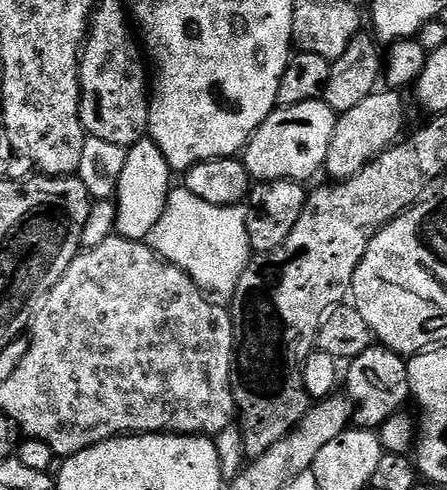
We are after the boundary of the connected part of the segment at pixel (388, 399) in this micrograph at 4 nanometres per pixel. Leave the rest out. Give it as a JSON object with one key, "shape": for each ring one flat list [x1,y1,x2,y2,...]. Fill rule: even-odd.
{"shape":[[374,345,352,359,348,367,343,375,343,387,346,387,347,398,353,404,352,422,358,428,379,429,387,417,402,410,405,402,410,402,409,365,396,351,384,345]]}

